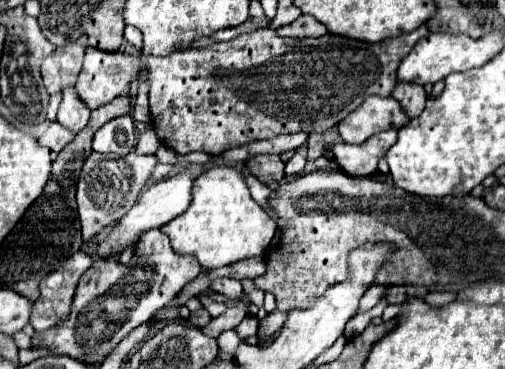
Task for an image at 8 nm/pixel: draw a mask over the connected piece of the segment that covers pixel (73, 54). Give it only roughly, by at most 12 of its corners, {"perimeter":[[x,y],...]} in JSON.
{"perimeter":[[88,36],[56,48],[40,72],[48,94],[76,84]]}

